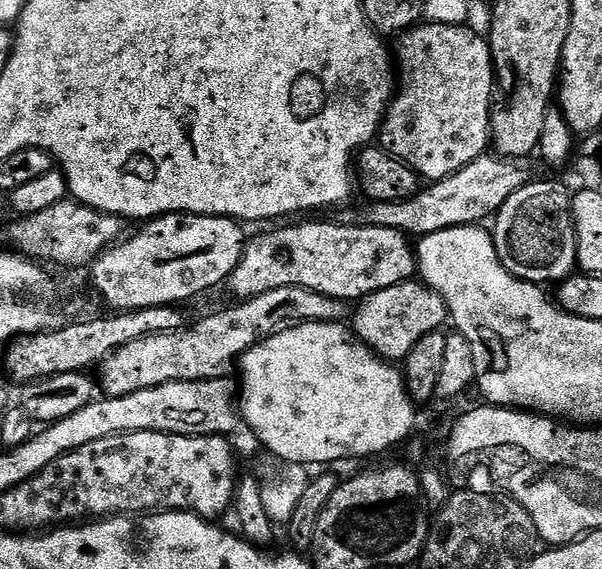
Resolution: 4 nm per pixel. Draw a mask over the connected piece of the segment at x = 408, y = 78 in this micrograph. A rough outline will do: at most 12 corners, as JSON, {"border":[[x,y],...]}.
{"border":[[469,24],[396,39],[379,145],[429,182],[491,146],[493,53]]}

